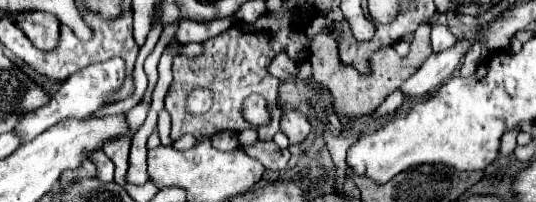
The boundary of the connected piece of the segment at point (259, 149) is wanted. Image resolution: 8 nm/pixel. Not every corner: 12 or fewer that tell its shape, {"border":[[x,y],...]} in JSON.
{"border":[[256,141],[244,149],[270,171],[282,171],[290,151],[274,141]]}

